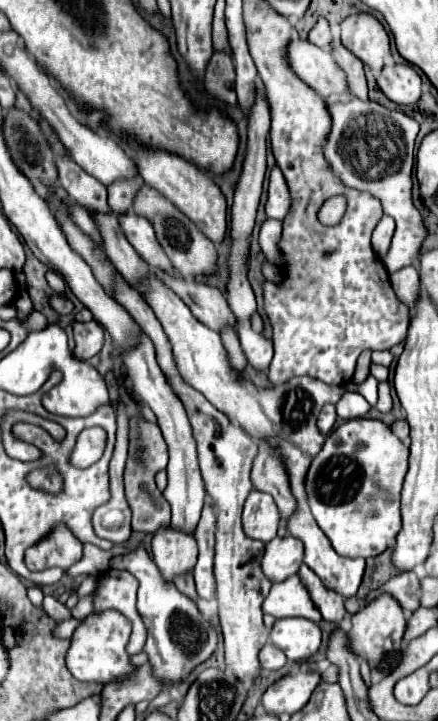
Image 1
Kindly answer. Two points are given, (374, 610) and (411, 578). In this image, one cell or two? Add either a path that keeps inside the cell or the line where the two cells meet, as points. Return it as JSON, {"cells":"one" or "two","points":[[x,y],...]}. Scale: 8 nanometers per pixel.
{"cells":"two","points":[[365,602],[372,601],[381,593],[388,593],[397,599],[407,615]]}

